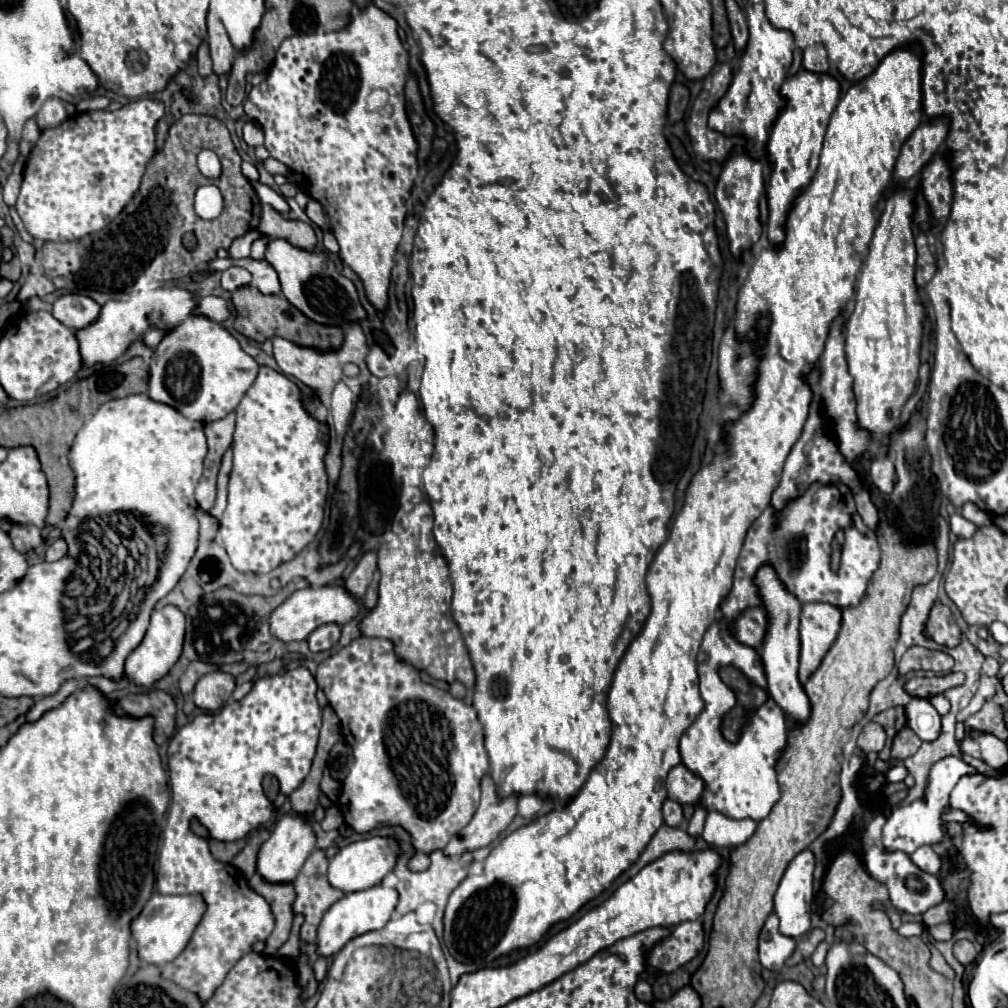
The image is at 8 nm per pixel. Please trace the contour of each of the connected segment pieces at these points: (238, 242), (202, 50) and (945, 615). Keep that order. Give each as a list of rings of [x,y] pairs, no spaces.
[[[249,231],[243,237],[237,237],[231,247],[229,247],[229,259],[241,259],[241,257],[249,257],[251,253],[251,243],[259,237],[259,231]]]
[[[205,41],[199,45],[199,51],[197,51],[197,63],[199,63],[199,73],[201,73],[201,75],[209,75],[209,73],[213,71],[213,69],[211,69],[209,47],[207,47]]]
[[[937,603],[927,619],[927,629],[933,629],[933,641],[943,647],[957,647],[961,643],[961,629],[951,613],[951,609],[943,603]]]

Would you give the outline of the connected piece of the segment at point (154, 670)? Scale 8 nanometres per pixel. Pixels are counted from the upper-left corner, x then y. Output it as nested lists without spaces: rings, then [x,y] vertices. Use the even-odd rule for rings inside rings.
[[[167,605],[159,611],[153,611],[145,639],[125,661],[125,675],[129,677],[129,681],[149,687],[151,683],[155,683],[163,675],[167,675],[167,671],[175,665],[175,661],[181,655],[183,637],[185,637],[185,613],[181,609],[177,609],[175,605]]]

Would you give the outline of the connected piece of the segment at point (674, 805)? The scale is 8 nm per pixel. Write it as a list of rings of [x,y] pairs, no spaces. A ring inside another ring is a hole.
[[[665,799],[663,803],[663,821],[669,827],[679,827],[683,821],[683,813],[681,813],[681,805],[673,799]]]

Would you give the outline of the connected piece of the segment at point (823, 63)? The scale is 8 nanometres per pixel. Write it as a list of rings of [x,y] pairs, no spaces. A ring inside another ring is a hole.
[[[815,45],[805,49],[803,53],[803,67],[811,73],[827,73],[829,65],[827,65],[827,55],[823,45]]]

